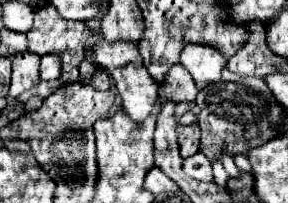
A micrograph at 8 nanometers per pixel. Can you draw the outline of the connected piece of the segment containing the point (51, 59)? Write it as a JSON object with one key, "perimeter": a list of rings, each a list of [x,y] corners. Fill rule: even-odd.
{"perimeter":[[[43,55],[41,57],[41,79],[51,81],[61,77],[61,61],[55,55]]]}

